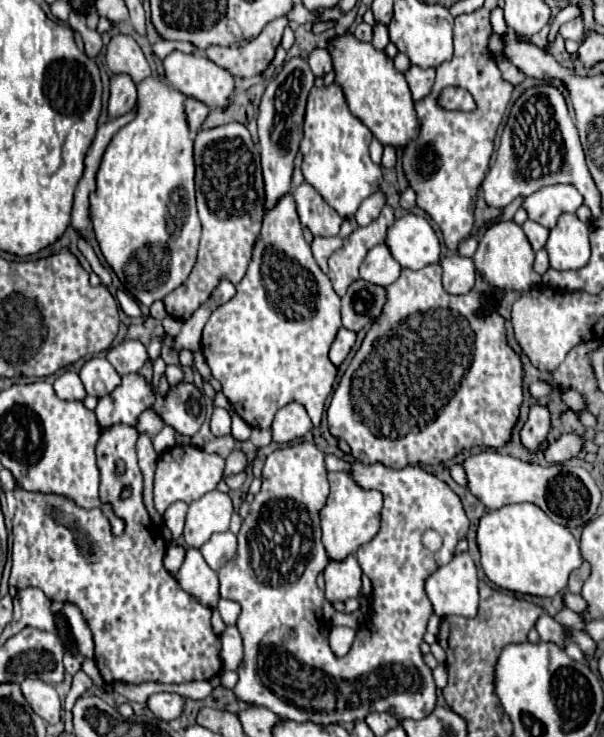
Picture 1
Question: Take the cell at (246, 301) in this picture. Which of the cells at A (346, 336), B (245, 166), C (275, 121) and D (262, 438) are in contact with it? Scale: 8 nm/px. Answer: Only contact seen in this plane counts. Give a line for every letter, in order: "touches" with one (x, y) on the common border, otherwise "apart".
A: touches (329, 349)
B: touches (252, 249)
C: touches (278, 200)
D: touches (261, 428)

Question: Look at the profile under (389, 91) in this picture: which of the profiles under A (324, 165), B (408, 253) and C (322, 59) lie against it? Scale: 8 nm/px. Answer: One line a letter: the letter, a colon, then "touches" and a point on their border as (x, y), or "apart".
A: touches (351, 111)
B: apart
C: touches (331, 58)

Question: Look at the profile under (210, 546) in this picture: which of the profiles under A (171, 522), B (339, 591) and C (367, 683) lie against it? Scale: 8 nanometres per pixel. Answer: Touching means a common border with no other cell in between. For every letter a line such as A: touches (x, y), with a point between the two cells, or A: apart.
A: apart
B: apart
C: touches (227, 562)

